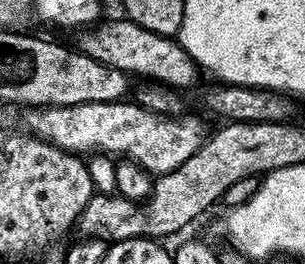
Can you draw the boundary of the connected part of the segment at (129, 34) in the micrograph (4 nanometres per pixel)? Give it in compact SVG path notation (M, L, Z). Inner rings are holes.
M126 18L105 20L98 26L88 27L80 35L84 36L80 38L79 44L77 43L78 51L97 62L127 73L128 77L143 76L139 78L146 78L176 90L186 90L185 88L191 88L198 82L201 69L178 39L153 34L153 30L145 30Z

